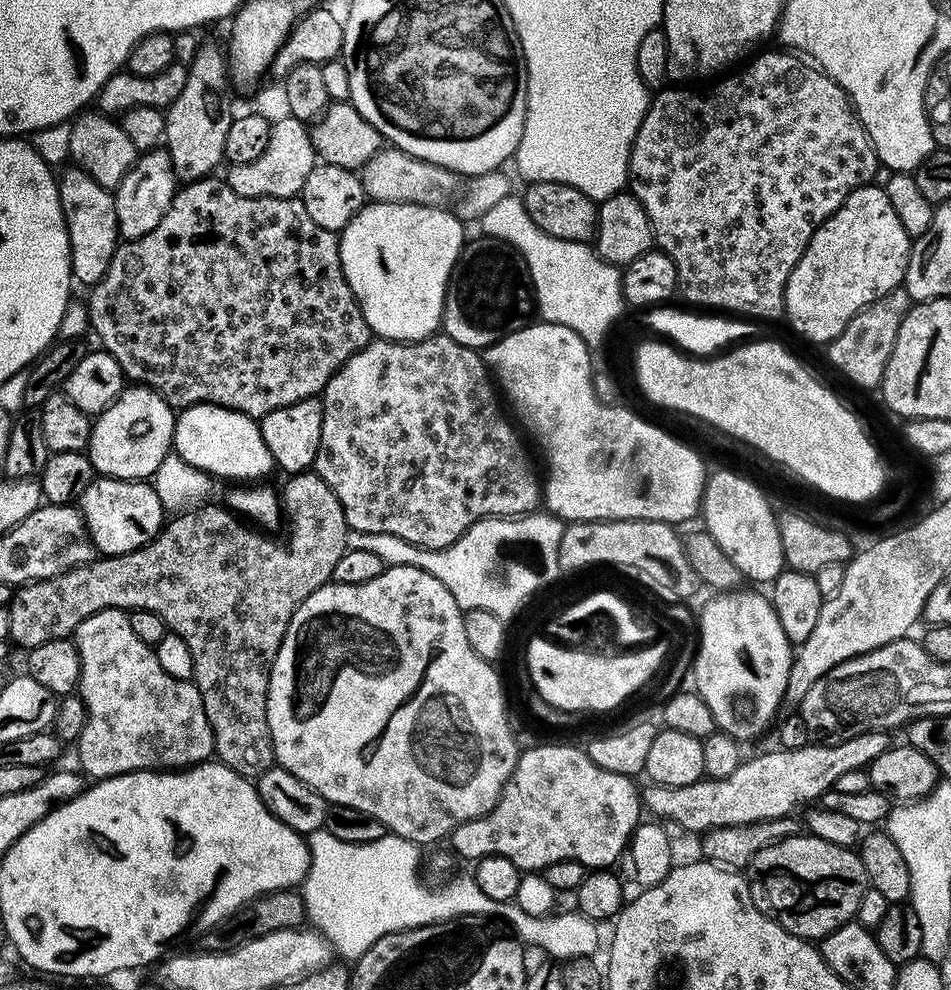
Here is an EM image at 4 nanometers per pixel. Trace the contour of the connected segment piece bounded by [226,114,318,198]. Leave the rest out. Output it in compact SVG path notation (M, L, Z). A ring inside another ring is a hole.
M287 114L281 116L281 120L277 119L272 125L270 142L266 142L266 151L262 153L262 158L258 158L255 162L234 164L227 169L228 184L239 196L299 197L310 170L318 162L309 125Z

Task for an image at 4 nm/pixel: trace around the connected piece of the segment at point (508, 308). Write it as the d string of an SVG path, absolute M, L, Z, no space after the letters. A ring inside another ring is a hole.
M493 236L477 237L465 243L452 267L444 295L442 332L462 346L487 350L511 332L533 323L538 309L530 270L519 250Z

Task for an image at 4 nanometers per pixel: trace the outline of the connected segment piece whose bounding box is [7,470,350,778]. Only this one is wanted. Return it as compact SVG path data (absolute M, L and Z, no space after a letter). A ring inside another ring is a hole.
M314 470L289 475L287 480L284 492L282 488L282 512L287 519L288 516L292 519L288 544L271 540L268 537L271 535L251 523L242 522L237 513L224 506L219 508L216 502L190 508L173 515L160 533L138 550L121 556L93 558L89 564L72 568L54 578L19 585L7 607L7 639L13 645L21 644L24 650L42 646L42 642L66 640L82 621L90 618L90 614L107 608L137 608L158 614L168 631L178 634L178 638L190 646L190 654L194 654L192 680L202 694L202 706L216 736L215 755L219 763L233 768L241 776L260 777L267 768L273 767L276 758L268 725L268 687L272 663L298 606L302 606L302 602L306 602L314 590L331 581L334 565L349 549L350 529L342 502L338 502L334 490L330 490L330 486L326 486L326 482L322 482Z

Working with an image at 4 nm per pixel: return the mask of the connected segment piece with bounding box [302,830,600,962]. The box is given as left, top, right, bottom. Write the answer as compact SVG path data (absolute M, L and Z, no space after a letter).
M321 830L311 833L311 835L307 837L307 842L308 853L310 854L310 862L308 863L308 872L304 876L304 883L302 885L304 905L308 911L307 919L310 921L311 927L315 929L315 931L319 932L320 935L328 939L328 943L332 945L333 953L335 953L337 957L345 956L349 962L355 962L359 960L362 954L366 954L366 950L370 950L370 946L374 946L374 942L378 942L378 938L382 938L391 932L404 932L408 928L417 928L418 926L426 926L427 924L436 924L440 920L452 920L455 916L470 916L473 914L485 918L497 918L496 916L501 916L501 918L505 920L503 923L507 925L507 927L511 929L511 931L515 933L515 935L519 937L519 939L523 941L525 945L531 946L531 944L533 944L533 946L536 948L545 948L545 950L548 951L550 955L552 955L549 957L555 958L560 962L565 960L573 960L573 958L576 956L595 957L597 955L596 947L598 947L600 944L600 932L598 929L596 929L599 928L597 921L586 918L578 911L569 910L569 912L562 913L561 916L552 914L547 918L543 916L531 916L526 911L520 909L515 902L503 904L502 902L494 902L494 898L486 898L486 894L482 894L478 890L475 879L473 879L471 875L460 876L457 878L457 880L452 880L449 882L449 884L442 885L441 888L427 888L427 886L424 885L422 881L420 881L420 852L422 852L421 845L410 842L401 836L386 834L382 838L378 838L369 844L351 844L350 842L342 842L338 838L334 838L334 834L330 834L329 832Z

